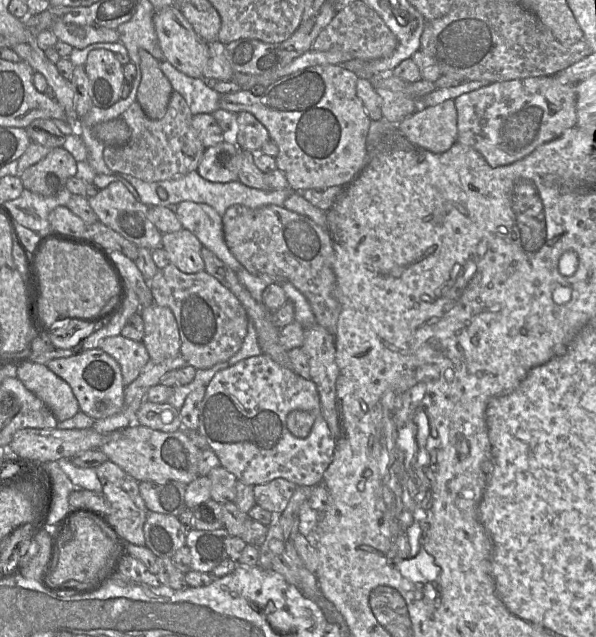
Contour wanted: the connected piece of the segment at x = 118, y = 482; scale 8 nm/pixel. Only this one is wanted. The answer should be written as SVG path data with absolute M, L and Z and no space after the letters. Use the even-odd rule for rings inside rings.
M110 460L95 470L110 503L109 521L129 543L144 546L148 509L139 492L139 481Z

